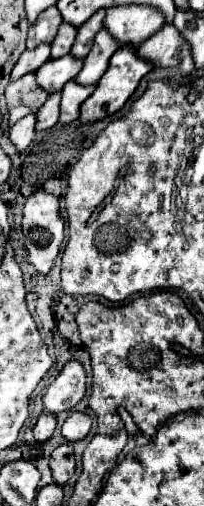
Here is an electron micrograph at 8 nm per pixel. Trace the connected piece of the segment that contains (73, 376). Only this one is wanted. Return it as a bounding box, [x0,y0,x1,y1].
[43,361,85,413]

